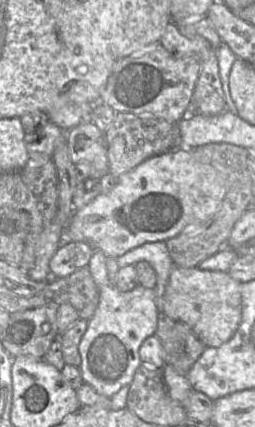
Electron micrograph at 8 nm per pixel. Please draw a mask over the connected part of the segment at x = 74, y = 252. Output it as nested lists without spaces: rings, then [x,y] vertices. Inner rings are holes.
[[[63,242],[49,263],[52,278],[66,277],[86,267],[95,251],[86,242]]]

